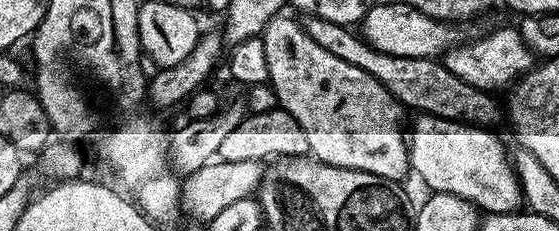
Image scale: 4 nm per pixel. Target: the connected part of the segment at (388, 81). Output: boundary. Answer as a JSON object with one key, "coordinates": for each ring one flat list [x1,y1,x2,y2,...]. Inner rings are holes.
{"coordinates":[[308,16,305,21,303,21,302,27,304,32,308,33,310,35,310,38,314,40,314,42,318,43,318,46,322,46,323,49,329,50,330,54,335,54,338,56,338,58,342,58,343,61,350,62,352,66,358,66,359,69,366,70,367,73,370,73,372,77,378,78,380,82,392,94,394,94,395,98,397,101,399,101,401,104,404,105,407,109,414,109,414,112,420,113,420,114,425,114,429,116,437,116,438,118,442,118,443,120,453,120,456,124,469,124,470,126,474,126,475,128,486,128,486,129,491,129,493,126,492,124,496,124,500,120,502,120,502,104,500,101,500,104,498,101,495,99,497,98,493,93,491,92,483,92,478,86,470,86,470,82,462,82,462,78,456,77,454,74,450,74,450,70,446,70,446,66,442,63,439,62,437,59,428,57,426,59,422,58,402,58,401,56,396,56,396,55,388,55,385,52,380,52,374,50,372,47,370,47,365,41,356,33,356,35,352,34,353,32,349,27,346,27,345,25,334,23,334,22,329,22,320,16]]}

